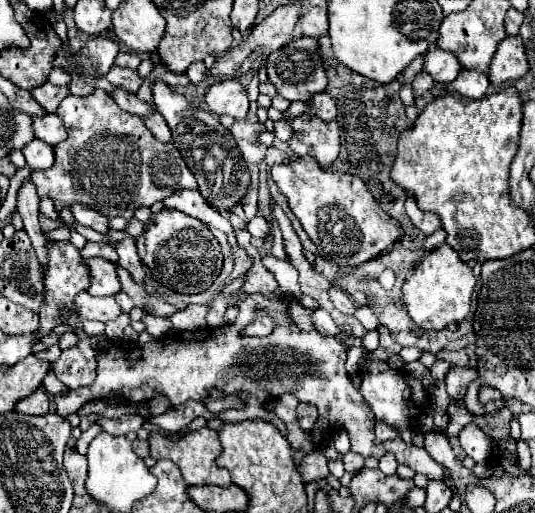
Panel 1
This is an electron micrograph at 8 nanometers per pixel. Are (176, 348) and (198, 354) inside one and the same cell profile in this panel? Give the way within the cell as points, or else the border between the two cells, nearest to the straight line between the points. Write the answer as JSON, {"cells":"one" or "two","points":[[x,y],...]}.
{"cells":"one","points":[[187,353]]}

